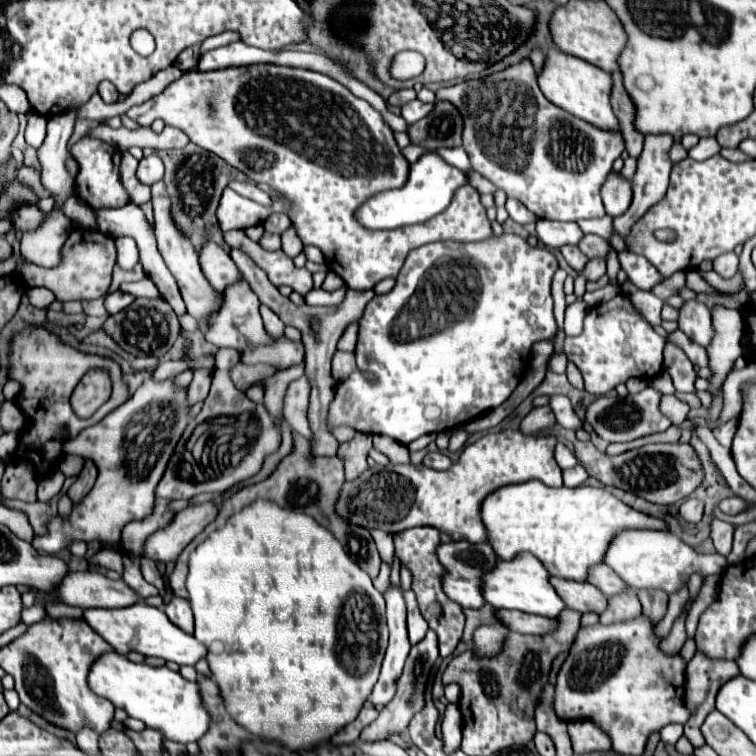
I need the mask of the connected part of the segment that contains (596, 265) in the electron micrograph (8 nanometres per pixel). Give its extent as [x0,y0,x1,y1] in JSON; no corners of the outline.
[583,259,605,281]

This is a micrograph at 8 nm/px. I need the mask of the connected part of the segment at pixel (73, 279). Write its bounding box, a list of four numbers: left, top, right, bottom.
[13,229,115,301]

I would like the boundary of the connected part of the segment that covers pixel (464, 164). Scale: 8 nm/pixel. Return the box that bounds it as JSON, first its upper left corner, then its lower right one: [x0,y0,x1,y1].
[435,147,473,173]

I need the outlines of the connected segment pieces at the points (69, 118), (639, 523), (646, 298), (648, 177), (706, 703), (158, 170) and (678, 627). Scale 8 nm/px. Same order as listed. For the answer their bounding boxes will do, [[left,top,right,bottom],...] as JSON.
[[37,105,81,207],[483,481,669,581],[621,281,663,327],[613,135,673,239],[685,653,741,747],[137,155,164,183],[659,611,687,657]]

